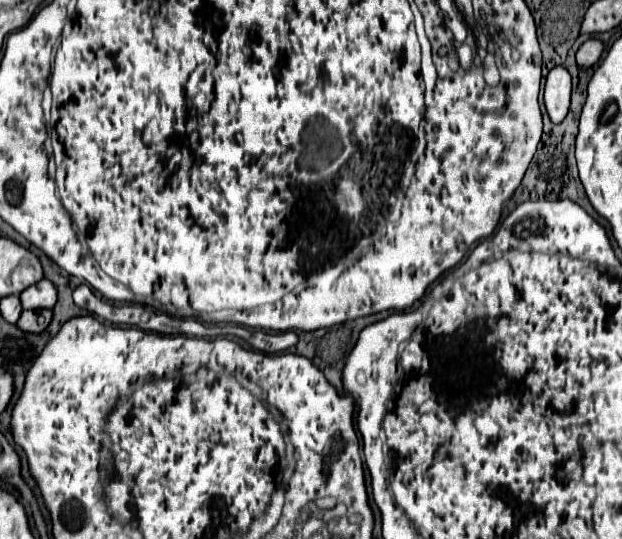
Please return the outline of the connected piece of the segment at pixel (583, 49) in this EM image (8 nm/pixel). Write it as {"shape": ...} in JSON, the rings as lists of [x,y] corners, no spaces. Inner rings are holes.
{"shape":[[[588,38],[576,52],[576,62],[578,66],[582,68],[590,68],[594,66],[600,56],[602,56],[602,50],[604,50],[604,44],[598,40],[598,38]]]}

